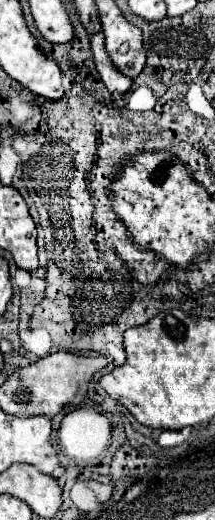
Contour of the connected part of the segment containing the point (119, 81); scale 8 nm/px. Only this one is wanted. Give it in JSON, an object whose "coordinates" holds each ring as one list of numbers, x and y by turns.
{"coordinates":[[101,28,91,34,91,48,93,48,93,56,95,56,97,70,101,74,101,80,105,82,109,92,119,92,119,94,129,92,133,80,127,78,125,74,119,74,119,70,115,70,115,66,111,66,111,58,107,58,107,50,103,46,103,30]]}

